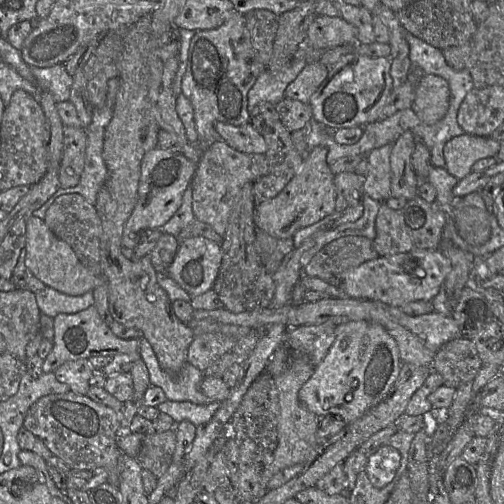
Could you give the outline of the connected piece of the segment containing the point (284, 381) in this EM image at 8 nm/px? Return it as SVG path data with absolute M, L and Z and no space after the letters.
M295 360L283 373L274 377L279 393L278 445L272 460L262 474L262 487L266 490L267 484L274 474L295 464L306 464L315 456L315 451L319 447L316 438L319 417L308 410L298 398L299 389L312 376L314 368L308 360Z

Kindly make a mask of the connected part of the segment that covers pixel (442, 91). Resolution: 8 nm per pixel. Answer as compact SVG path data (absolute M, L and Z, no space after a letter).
M424 75L416 86L412 109L426 125L434 125L446 115L450 103L448 82L437 75Z

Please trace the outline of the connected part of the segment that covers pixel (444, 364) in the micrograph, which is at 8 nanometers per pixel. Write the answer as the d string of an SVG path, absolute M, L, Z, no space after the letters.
M457 337L435 353L431 370L442 376L444 386L457 389L472 382L482 366L475 343Z

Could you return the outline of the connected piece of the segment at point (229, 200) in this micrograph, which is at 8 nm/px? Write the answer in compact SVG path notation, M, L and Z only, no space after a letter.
M224 140L204 149L191 182L193 212L197 220L209 224L220 236L225 236L236 197L246 183L253 183L270 171L265 154L242 153Z

